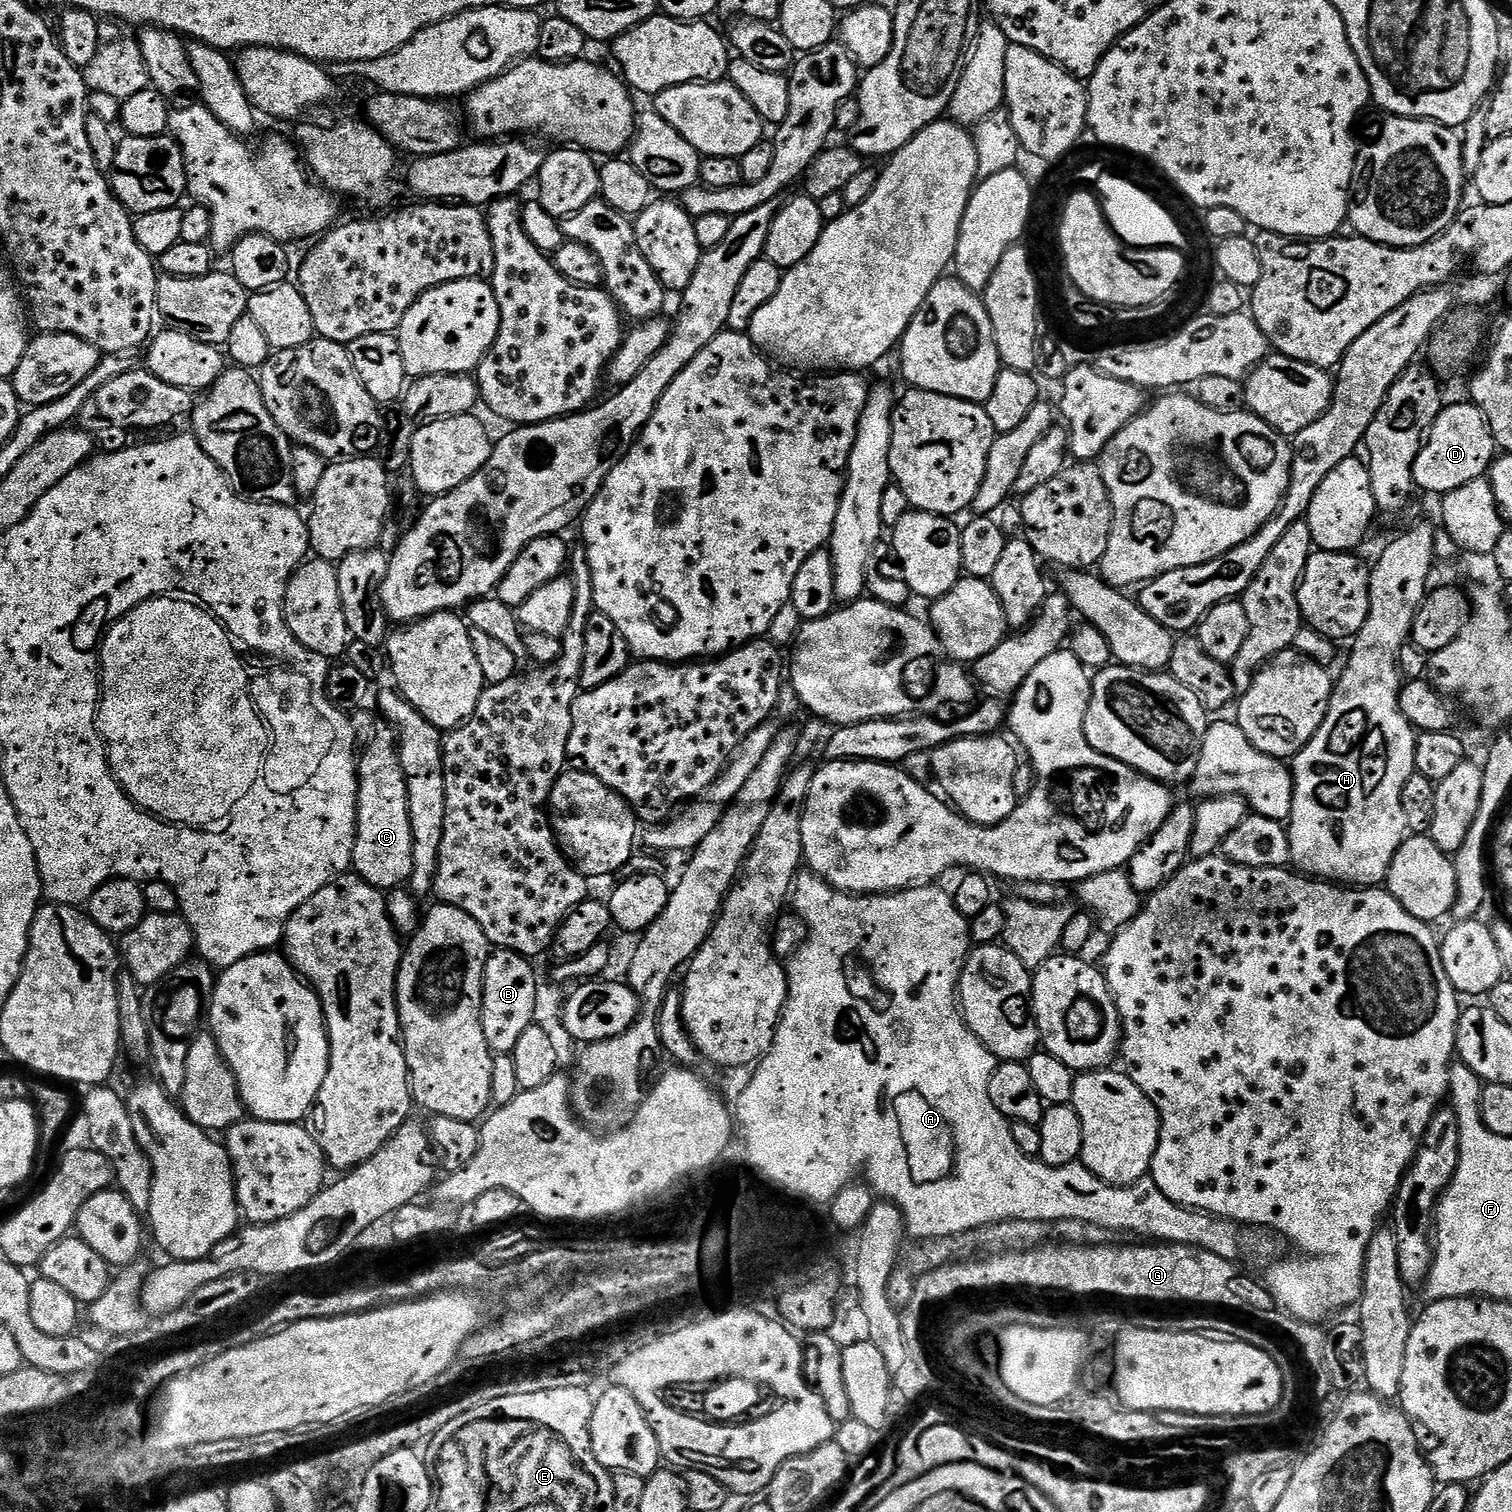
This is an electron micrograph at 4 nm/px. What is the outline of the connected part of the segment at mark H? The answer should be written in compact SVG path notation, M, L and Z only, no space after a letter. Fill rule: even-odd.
M1416 524L1413 528L1402 533L1397 540L1392 540L1384 548L1384 553L1373 563L1370 568L1370 610L1362 630L1351 641L1352 653L1348 656L1348 669L1335 681L1332 689L1332 701L1328 707L1326 718L1322 722L1320 729L1310 738L1310 742L1291 761L1290 771L1292 782L1296 793L1292 803L1292 815L1290 823L1287 825L1288 837L1290 838L1290 850L1292 851L1291 863L1295 865L1301 873L1312 878L1319 878L1325 882L1335 882L1340 886L1355 886L1357 889L1380 886L1387 881L1388 868L1392 865L1392 859L1398 849L1404 845L1406 837L1409 835L1406 826L1406 814L1402 814L1402 786L1406 786L1406 778L1410 778L1416 771L1414 762L1414 746L1418 735L1417 729L1402 714L1400 709L1400 689L1402 687L1402 673L1400 667L1400 651L1404 644L1409 643L1416 627L1416 615L1420 609L1421 602L1430 591L1428 575L1432 572L1432 563L1437 563L1438 557L1435 550L1435 534L1437 529L1428 524Z

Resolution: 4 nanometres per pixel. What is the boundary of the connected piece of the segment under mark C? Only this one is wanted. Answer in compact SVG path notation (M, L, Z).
M384 726L368 744L368 749L358 756L358 794L356 795L356 841L352 855L352 868L355 875L361 876L370 886L381 890L407 885L412 878L412 835L410 834L410 814L406 778L402 774L400 750L391 728Z

